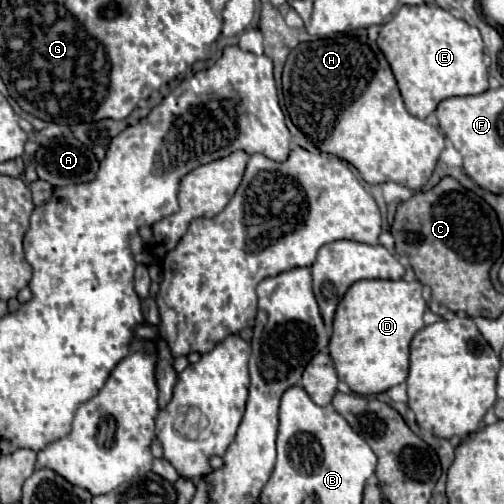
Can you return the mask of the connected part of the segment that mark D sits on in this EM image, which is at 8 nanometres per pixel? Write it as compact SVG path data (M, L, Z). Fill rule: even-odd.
M360 280L356 284L352 284L348 288L348 292L344 294L342 302L338 304L338 310L336 310L336 316L334 316L334 334L330 338L330 356L334 360L334 368L338 372L338 378L344 380L352 392L356 394L362 394L362 396L370 396L370 394L378 394L378 392L386 392L388 388L396 386L396 384L402 384L406 378L408 378L408 364L410 364L410 342L414 338L414 334L418 330L424 328L424 316L426 312L426 302L422 298L422 284L418 280L414 282L406 282L406 280Z

